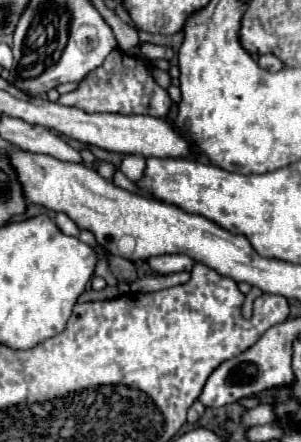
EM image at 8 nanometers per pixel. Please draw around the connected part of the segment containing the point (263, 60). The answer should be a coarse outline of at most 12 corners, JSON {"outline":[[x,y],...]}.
{"outline":[[261,55],[259,67],[267,71],[283,69],[275,55]]}

